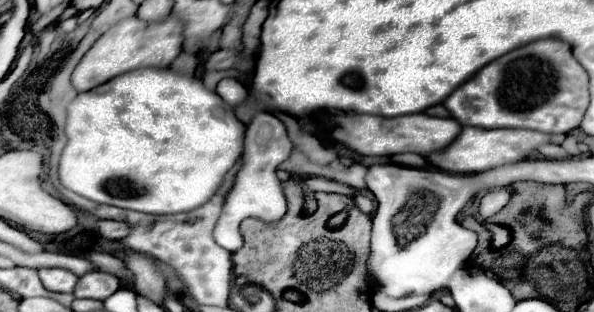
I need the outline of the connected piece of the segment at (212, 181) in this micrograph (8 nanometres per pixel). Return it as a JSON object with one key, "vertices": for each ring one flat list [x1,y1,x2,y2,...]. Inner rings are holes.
{"vertices":[[147,67,123,73,91,91,79,93,67,109,65,135,67,143,59,159,59,181,65,189,97,203,169,215,193,211,213,197,227,171,243,153,245,125,199,79,171,69]]}

